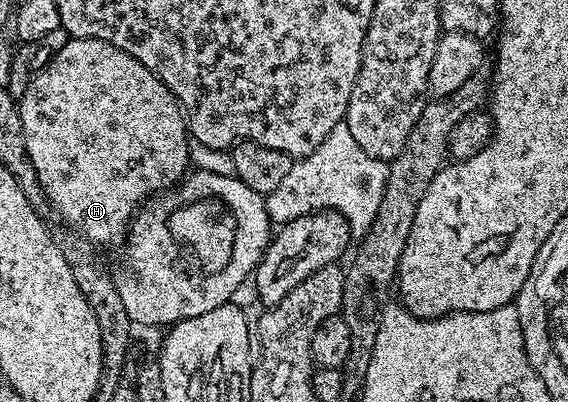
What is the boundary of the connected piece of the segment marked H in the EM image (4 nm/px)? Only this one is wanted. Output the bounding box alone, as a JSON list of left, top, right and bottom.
[17,38,192,245]

